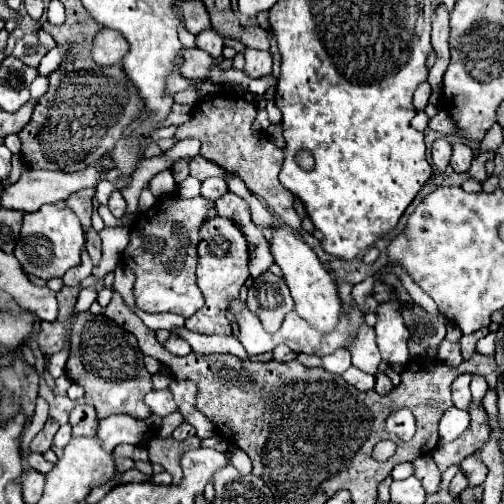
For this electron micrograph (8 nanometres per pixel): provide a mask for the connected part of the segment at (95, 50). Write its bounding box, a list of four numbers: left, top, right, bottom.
[91,30,127,66]

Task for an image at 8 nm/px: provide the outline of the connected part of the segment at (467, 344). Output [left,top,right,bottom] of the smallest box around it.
[459,328,489,360]

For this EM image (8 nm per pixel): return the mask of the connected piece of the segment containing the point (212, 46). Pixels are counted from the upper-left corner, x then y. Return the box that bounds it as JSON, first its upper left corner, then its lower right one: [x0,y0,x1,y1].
[197,30,223,58]

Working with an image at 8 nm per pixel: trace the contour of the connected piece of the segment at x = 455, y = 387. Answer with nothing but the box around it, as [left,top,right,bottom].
[451,374,471,410]

